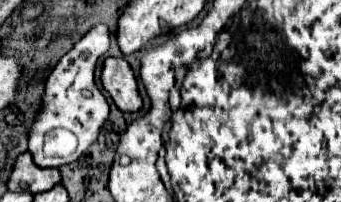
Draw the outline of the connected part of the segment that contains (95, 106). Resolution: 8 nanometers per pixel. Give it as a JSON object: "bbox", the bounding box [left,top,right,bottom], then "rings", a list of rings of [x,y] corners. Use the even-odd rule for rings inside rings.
{"bbox":[29,23,109,167],"rings":[[[103,23],[93,25],[87,31],[87,35],[55,65],[55,69],[47,77],[45,93],[41,99],[41,111],[37,113],[37,117],[29,129],[29,153],[33,155],[33,161],[39,167],[61,167],[71,161],[77,161],[87,151],[87,147],[97,139],[99,129],[109,115],[109,103],[105,101],[103,93],[95,85],[95,65],[97,65],[97,59],[107,49],[109,49],[109,29]],[[49,127],[65,127],[65,129],[73,131],[79,139],[77,151],[69,157],[57,157],[57,159],[45,157],[43,155],[43,137],[49,131]]]}

